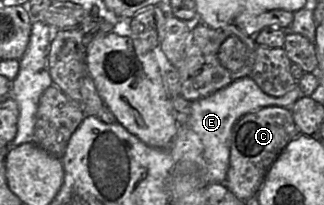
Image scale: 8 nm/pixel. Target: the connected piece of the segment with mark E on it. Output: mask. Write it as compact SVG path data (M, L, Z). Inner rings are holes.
M251 76L235 80L215 93L195 100L191 105L191 114L186 124L178 129L174 138L172 156L174 161L197 162L201 170L201 180L205 184L224 183L229 168L231 138L233 127L244 115L267 106L286 107L291 110L294 102L303 97L295 80L295 87L282 97L266 94Z

